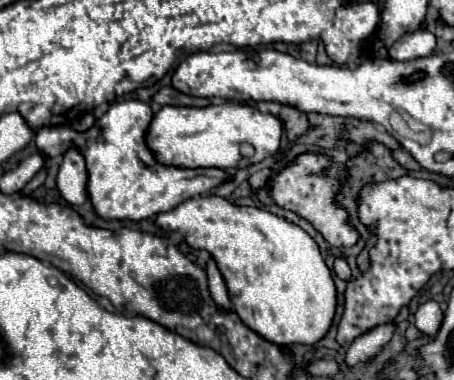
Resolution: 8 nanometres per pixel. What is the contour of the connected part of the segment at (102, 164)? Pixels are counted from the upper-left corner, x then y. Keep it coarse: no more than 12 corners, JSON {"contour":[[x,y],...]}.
{"contour":[[117,101],[89,131],[41,127],[87,161],[103,219],[141,221],[209,193],[221,169],[159,165],[153,111]]}

